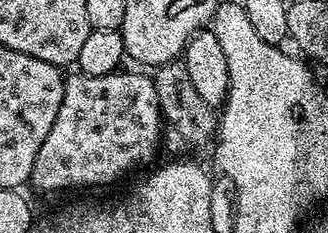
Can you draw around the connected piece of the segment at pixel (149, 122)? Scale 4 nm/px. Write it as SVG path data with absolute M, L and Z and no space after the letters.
M120 69L114 75L102 75L101 77L89 77L82 73L68 74L63 80L63 96L61 97L61 109L57 109L57 121L53 121L53 129L49 129L49 137L41 145L37 153L37 161L33 161L33 169L29 180L30 186L35 186L39 191L67 191L70 187L103 187L106 183L115 183L122 175L143 167L146 163L156 162L155 154L159 151L159 134L165 131L165 120L159 109L157 101L157 89L154 78L150 74L138 75L135 71Z

